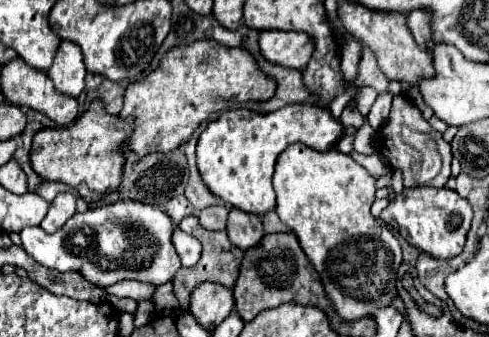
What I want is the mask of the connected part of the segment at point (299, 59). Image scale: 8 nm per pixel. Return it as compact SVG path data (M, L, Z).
M260 31L262 55L278 65L304 69L314 53L314 39L302 31Z

